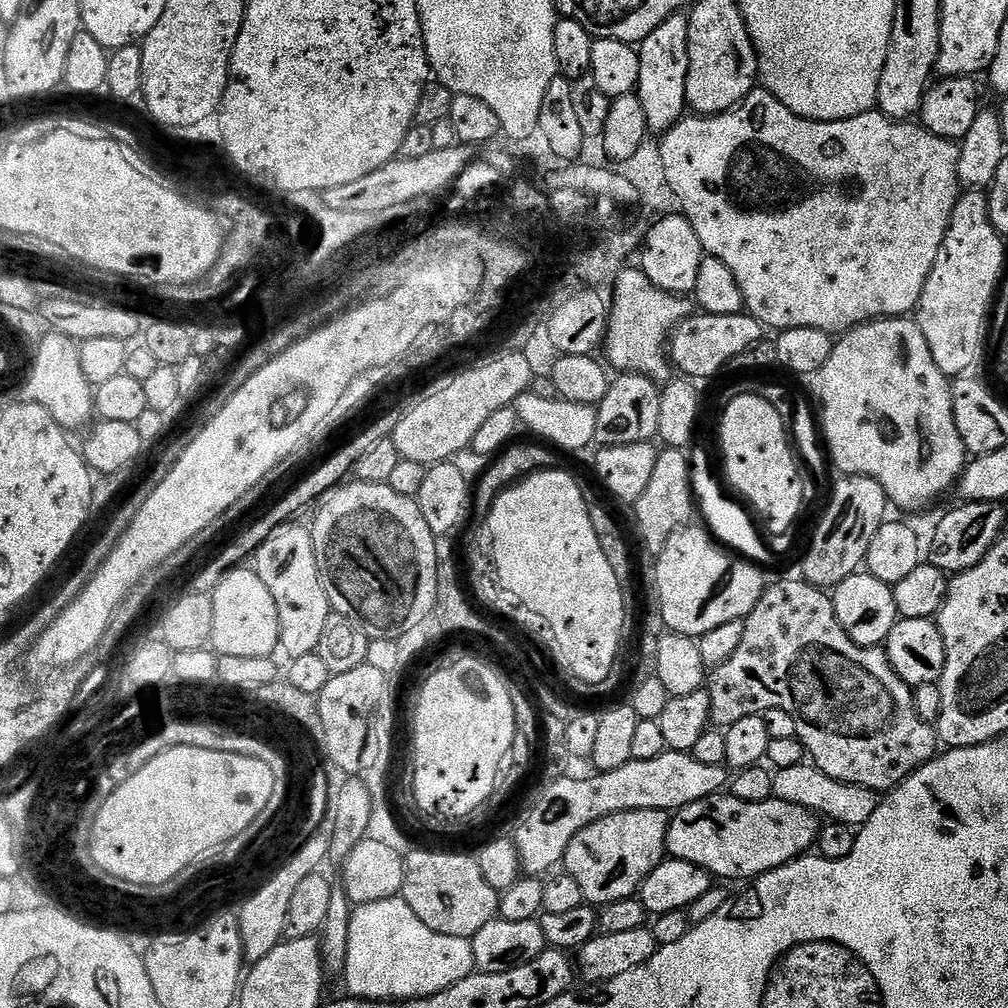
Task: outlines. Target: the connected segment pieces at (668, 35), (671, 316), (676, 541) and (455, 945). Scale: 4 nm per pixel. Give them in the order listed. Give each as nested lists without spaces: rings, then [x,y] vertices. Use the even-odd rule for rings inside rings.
[[[677,14],[666,18],[654,34],[650,34],[638,46],[640,65],[638,66],[638,86],[634,95],[642,102],[646,113],[649,133],[663,134],[686,115],[686,78],[690,66],[688,53],[688,16]]]
[[[634,266],[625,267],[612,286],[614,296],[610,298],[609,328],[604,343],[611,364],[615,371],[636,372],[658,384],[667,383],[672,376],[668,357],[671,333],[681,321],[693,315],[693,303],[687,297],[654,286],[644,272]]]
[[[692,527],[670,534],[670,542],[655,557],[654,587],[658,590],[665,629],[699,638],[718,630],[718,626],[726,626],[726,622],[748,616],[762,598],[766,579],[755,563],[721,547],[707,527]]]
[[[391,896],[382,902],[361,904],[352,913],[349,922],[349,950],[346,958],[342,980],[348,983],[349,997],[357,1000],[417,1000],[430,994],[438,994],[446,990],[446,986],[454,986],[454,982],[462,982],[475,969],[475,948],[471,940],[450,938],[446,934],[438,934],[410,910],[410,906],[400,896]]]

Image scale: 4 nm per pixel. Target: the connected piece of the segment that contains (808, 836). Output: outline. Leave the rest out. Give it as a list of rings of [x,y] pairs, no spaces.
[[[717,794],[708,800],[699,800],[679,809],[668,821],[667,855],[674,860],[685,860],[704,868],[713,877],[724,880],[755,881],[770,870],[778,870],[791,860],[811,853],[817,847],[822,831],[822,820],[816,812],[778,799],[766,802],[742,802],[731,794]]]

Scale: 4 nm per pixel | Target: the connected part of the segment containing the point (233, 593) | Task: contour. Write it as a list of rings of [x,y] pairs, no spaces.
[[[237,566],[220,580],[211,593],[214,606],[214,626],[211,647],[219,655],[241,658],[271,657],[280,648],[280,623],[274,594],[266,590],[262,578],[251,567]]]

